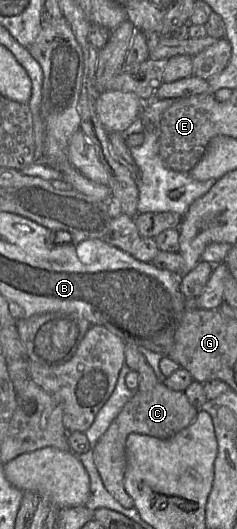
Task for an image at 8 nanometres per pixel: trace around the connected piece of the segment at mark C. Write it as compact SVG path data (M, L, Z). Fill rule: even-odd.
M159 382L152 390L135 392L124 404L122 410L112 421L107 431L93 448L95 465L108 492L125 508L134 508L134 500L124 488L124 476L127 466L126 439L131 433L144 434L159 439L168 439L191 425L198 414L184 392L175 391Z

